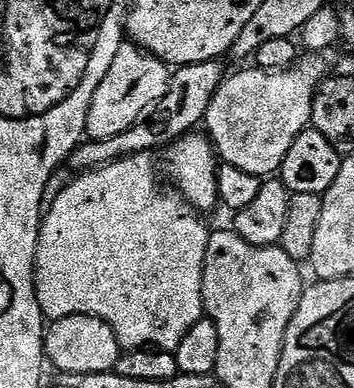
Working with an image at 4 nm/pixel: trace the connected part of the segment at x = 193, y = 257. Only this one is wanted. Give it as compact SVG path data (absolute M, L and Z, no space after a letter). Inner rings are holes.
M142 151L137 155L122 157L93 171L77 174L66 185L66 189L58 194L57 201L51 206L49 212L43 213L40 220L40 236L36 250L36 296L45 320L55 321L75 315L93 315L106 321L106 325L110 325L110 329L114 329L114 337L118 337L124 351L159 349L175 352L182 337L186 337L186 333L190 333L190 329L194 329L194 325L198 325L198 321L205 318L206 315L204 310L204 262L206 261L206 245L210 227L200 220L203 219L201 212L197 211L195 207L191 207L175 186L163 187L160 184L160 179L156 176L156 163L151 158L153 156L149 152Z

